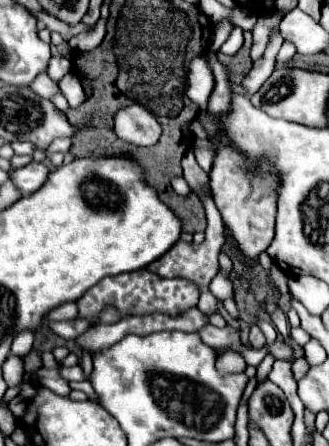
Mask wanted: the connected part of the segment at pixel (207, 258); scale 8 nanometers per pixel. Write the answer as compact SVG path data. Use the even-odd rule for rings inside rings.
M211 194L207 198L201 198L203 204L205 204L205 212L207 212L207 232L205 232L205 240L201 244L195 244L195 242L185 242L185 240L177 240L169 252L165 252L161 258L157 258L155 262L151 262L147 266L147 270L151 270L153 274L157 276L163 276L163 278L185 278L185 280L193 280L193 284L197 284L199 288L199 304L197 308L205 314L211 314L217 310L217 300L215 296L211 294L209 290L209 284L213 280L213 276L217 274L219 270L219 262L217 262L217 256L219 256L219 250L221 250L221 234L225 234L225 224L221 220L221 214L219 210L215 208L213 200L211 200Z

